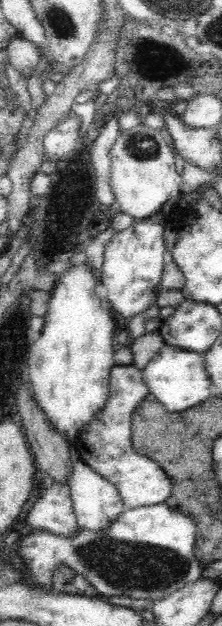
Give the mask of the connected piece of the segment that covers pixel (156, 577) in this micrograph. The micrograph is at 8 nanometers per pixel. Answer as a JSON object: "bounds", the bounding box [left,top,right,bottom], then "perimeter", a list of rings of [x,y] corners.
{"bounds":[17,503,203,601],"perimeter":[[[161,503],[127,509],[104,530],[89,530],[80,526],[73,537],[56,535],[51,530],[27,530],[17,539],[17,555],[21,559],[23,583],[54,591],[53,573],[57,567],[67,567],[82,575],[102,597],[131,597],[149,601],[165,599],[186,584],[201,579],[203,566],[194,549],[197,531],[192,518],[173,511]]]}

